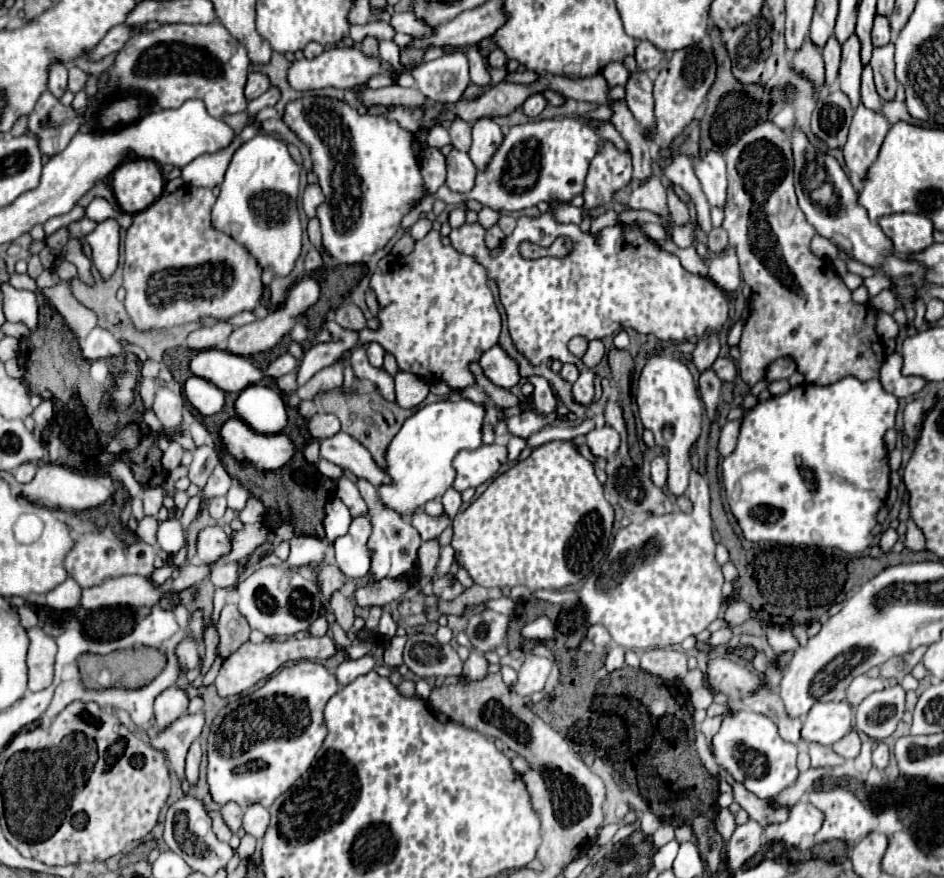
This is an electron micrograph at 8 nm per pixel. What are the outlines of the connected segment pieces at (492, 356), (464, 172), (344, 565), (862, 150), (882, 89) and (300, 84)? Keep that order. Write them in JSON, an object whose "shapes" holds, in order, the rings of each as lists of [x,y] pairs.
{"shapes":[[[[493,346],[491,350],[483,352],[483,356],[479,358],[479,364],[481,364],[485,376],[495,386],[501,386],[501,388],[509,390],[519,382],[517,364],[503,352],[501,346]]],[[[453,148],[449,152],[449,156],[447,156],[447,182],[445,184],[453,192],[465,194],[465,192],[469,192],[473,188],[475,174],[477,174],[477,168],[471,162],[469,154]]],[[[363,514],[353,518],[349,532],[335,540],[335,560],[347,578],[363,578],[371,570],[369,536],[371,520],[369,514]]],[[[863,104],[857,106],[849,128],[847,144],[843,146],[845,164],[851,172],[859,174],[861,178],[865,176],[867,168],[877,158],[877,152],[883,144],[885,134],[889,132],[889,126],[891,124],[883,112],[869,110]]],[[[889,42],[887,46],[873,48],[873,58],[871,58],[871,68],[875,74],[875,86],[877,92],[883,100],[895,98],[897,92],[897,78],[895,78],[895,62],[893,62],[893,44]]],[[[327,48],[323,54],[307,60],[295,60],[287,70],[287,80],[291,88],[299,92],[319,90],[319,88],[357,88],[363,86],[371,76],[379,74],[379,60],[365,58],[359,48]]]]}

